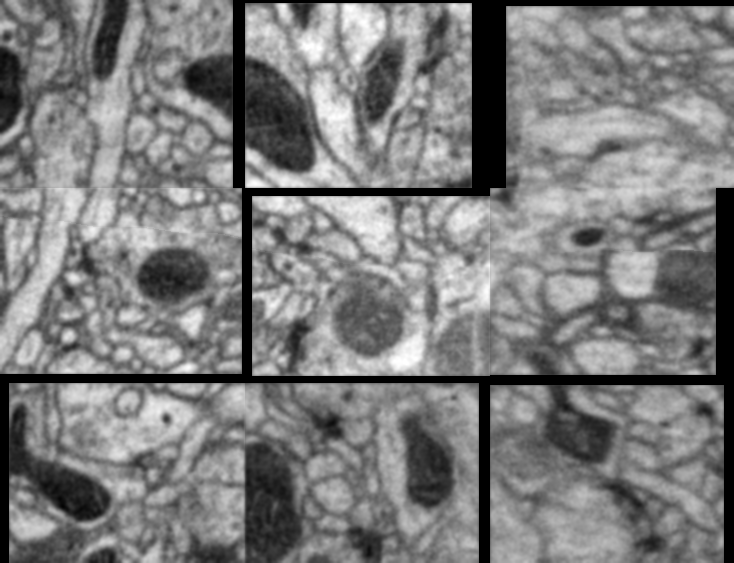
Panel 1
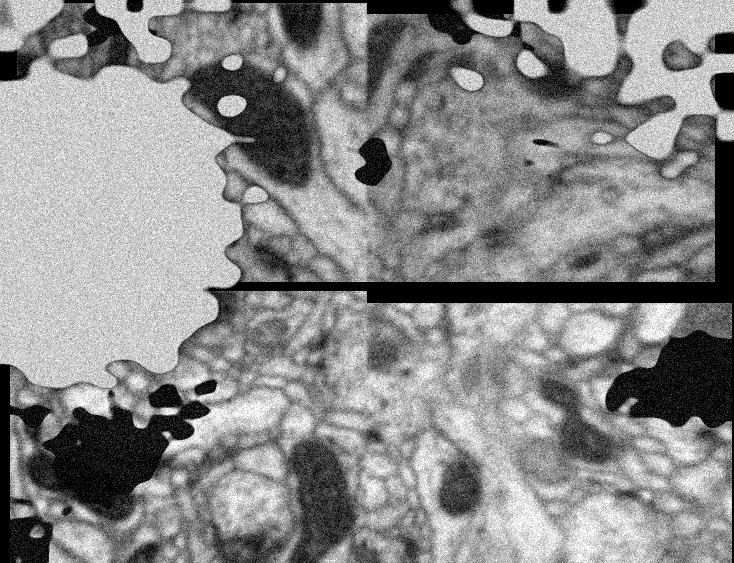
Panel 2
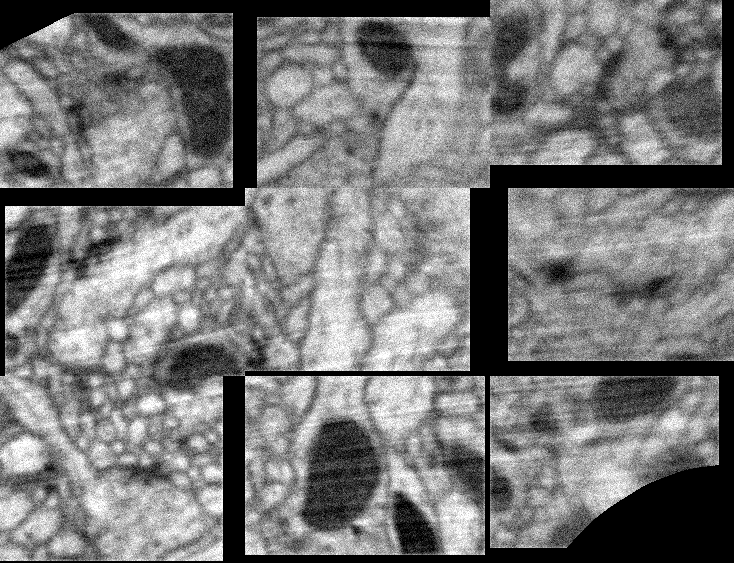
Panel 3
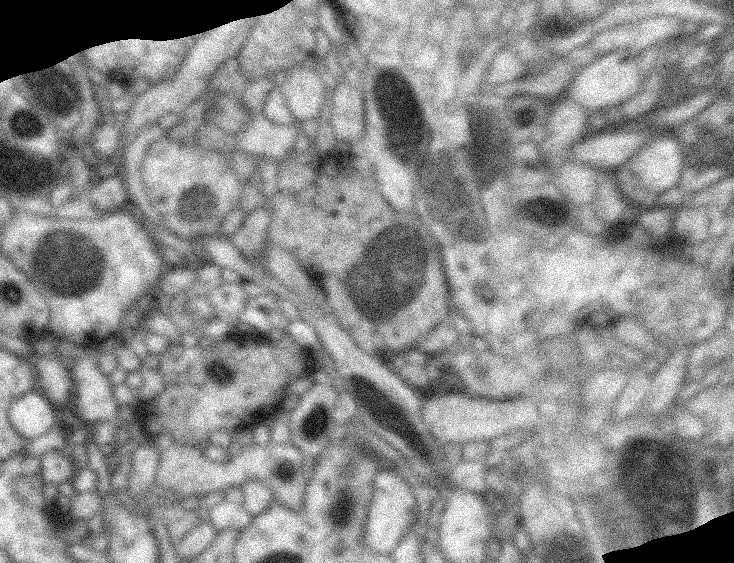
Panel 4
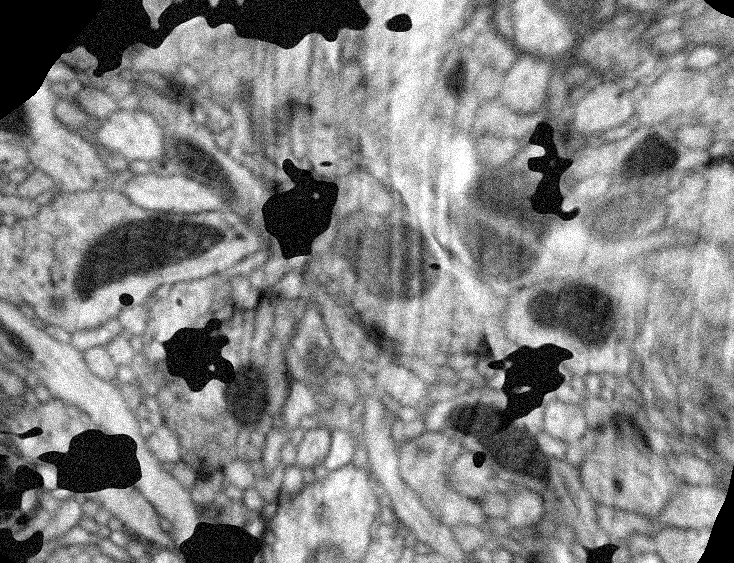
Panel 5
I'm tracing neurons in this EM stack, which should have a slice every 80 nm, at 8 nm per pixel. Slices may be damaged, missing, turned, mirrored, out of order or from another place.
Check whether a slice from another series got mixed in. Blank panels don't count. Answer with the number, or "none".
none

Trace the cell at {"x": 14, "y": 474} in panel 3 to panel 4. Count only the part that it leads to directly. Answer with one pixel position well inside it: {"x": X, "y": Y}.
{"x": 30, "y": 415}

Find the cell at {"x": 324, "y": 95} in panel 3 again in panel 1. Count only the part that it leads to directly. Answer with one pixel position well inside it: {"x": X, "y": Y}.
{"x": 325, "y": 464}

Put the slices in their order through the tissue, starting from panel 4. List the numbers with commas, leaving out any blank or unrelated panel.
4, 5, 1, 2, 3

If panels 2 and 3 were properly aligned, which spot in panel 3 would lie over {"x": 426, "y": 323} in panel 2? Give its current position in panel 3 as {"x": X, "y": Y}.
{"x": 389, "y": 236}

